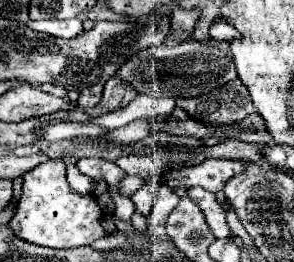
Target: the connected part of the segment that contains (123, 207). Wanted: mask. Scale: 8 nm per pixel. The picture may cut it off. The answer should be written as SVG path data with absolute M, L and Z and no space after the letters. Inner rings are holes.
M111 189L109 193L113 195L115 205L117 205L117 211L119 211L119 213L115 213L115 217L117 217L117 219L121 219L121 221L129 221L129 219L131 219L131 215L133 215L133 211L135 211L135 205L131 203L131 199L127 199L127 197L119 195L115 189Z

